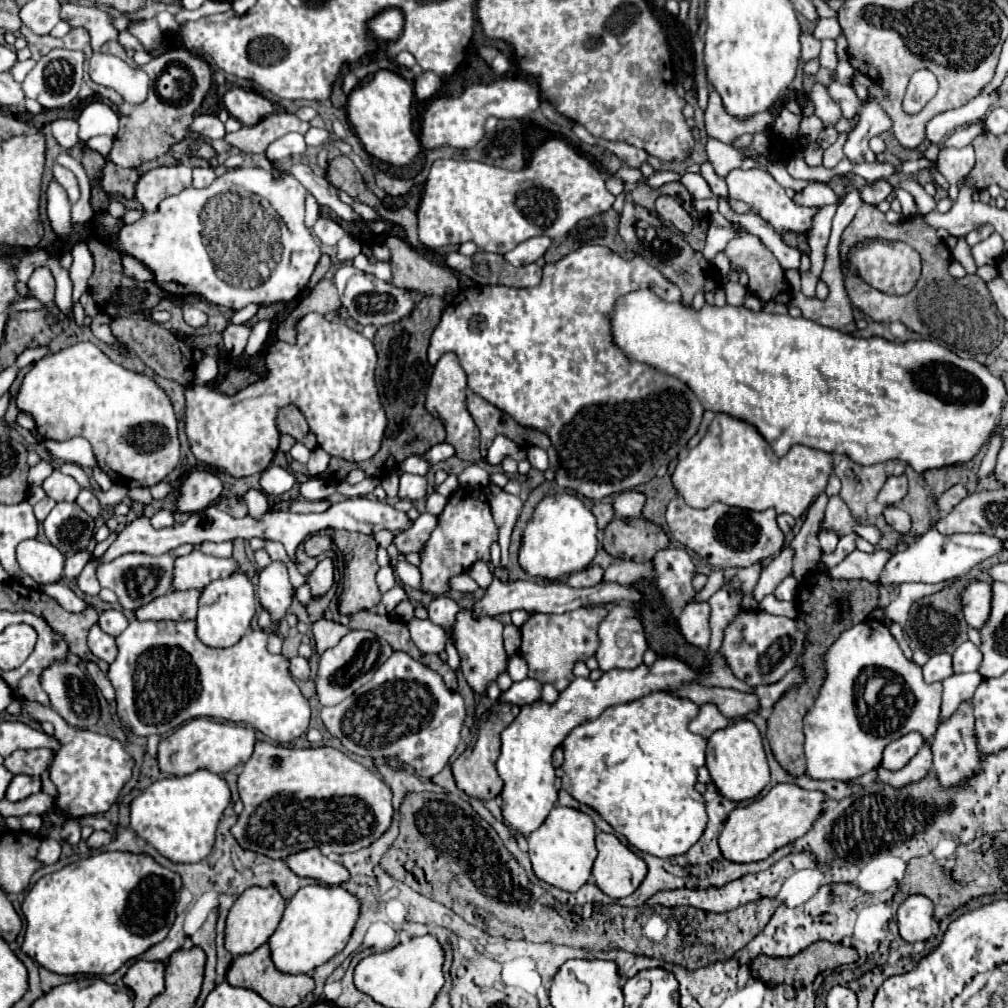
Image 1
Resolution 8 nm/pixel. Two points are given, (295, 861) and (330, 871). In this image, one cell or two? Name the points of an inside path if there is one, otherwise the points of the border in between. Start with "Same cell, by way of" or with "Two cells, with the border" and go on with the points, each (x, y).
Same cell, by way of (310, 866)

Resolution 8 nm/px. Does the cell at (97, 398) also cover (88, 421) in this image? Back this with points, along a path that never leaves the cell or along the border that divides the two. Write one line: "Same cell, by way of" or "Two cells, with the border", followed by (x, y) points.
Same cell, by way of (88, 408)

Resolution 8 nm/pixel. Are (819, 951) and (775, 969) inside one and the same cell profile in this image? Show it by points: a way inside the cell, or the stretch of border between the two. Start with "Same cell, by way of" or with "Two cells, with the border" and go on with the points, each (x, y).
Same cell, by way of (789, 962)

